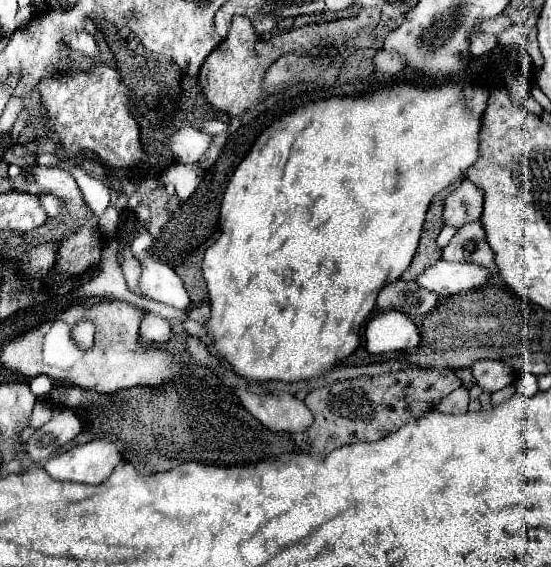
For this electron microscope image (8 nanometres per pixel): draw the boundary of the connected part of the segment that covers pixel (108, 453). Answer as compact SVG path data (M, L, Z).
M92 440L80 446L74 446L68 452L54 454L46 462L46 472L54 480L68 480L80 484L100 484L104 482L114 466L122 460L114 442Z

